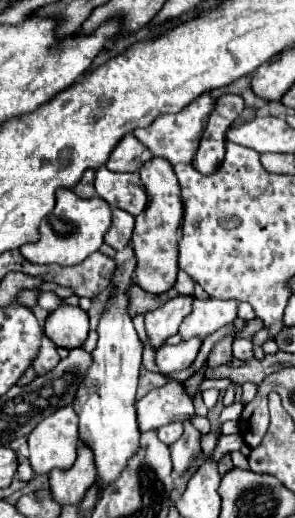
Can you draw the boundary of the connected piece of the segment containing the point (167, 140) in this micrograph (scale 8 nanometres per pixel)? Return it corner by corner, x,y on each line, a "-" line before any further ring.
205,92
201,94
197,100
189,102
181,112
177,114
165,114
165,116
159,116
151,126
147,128
141,128
141,130
135,130
135,138
145,144
153,156
161,156
165,160
169,160
171,164
179,164
179,162
191,162
197,148
199,148
199,140
201,140
201,134
205,130
205,124
209,120
209,114
213,112
215,108
215,98

